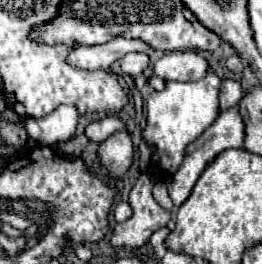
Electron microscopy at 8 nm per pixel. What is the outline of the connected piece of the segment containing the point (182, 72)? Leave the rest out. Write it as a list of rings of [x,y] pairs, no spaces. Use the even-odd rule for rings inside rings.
[[[195,51],[165,53],[153,65],[153,75],[169,81],[195,81],[207,73],[207,61]]]

